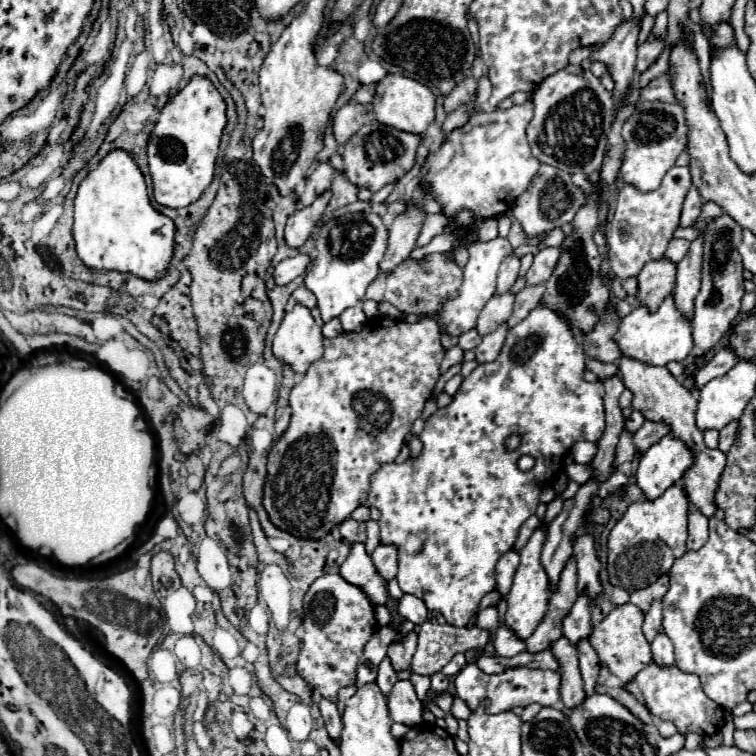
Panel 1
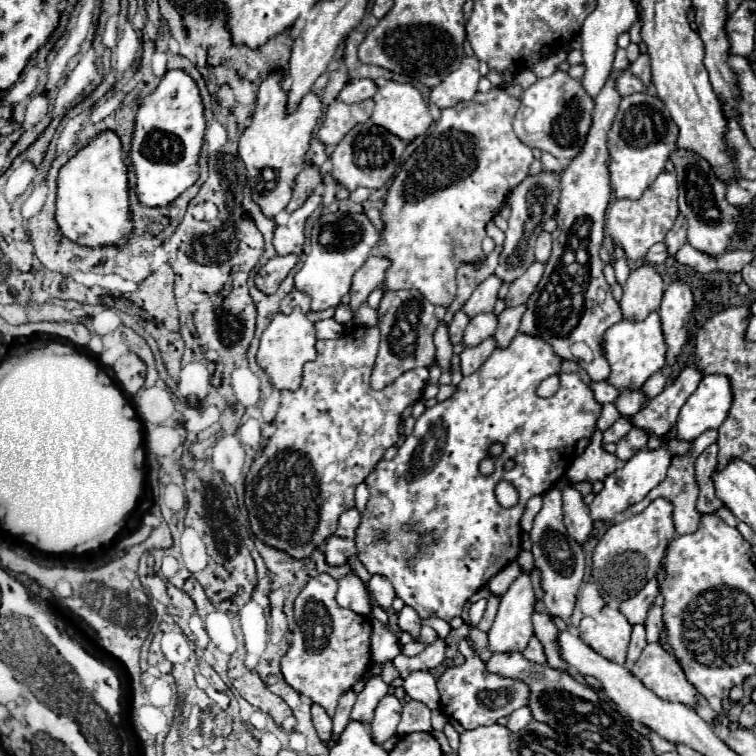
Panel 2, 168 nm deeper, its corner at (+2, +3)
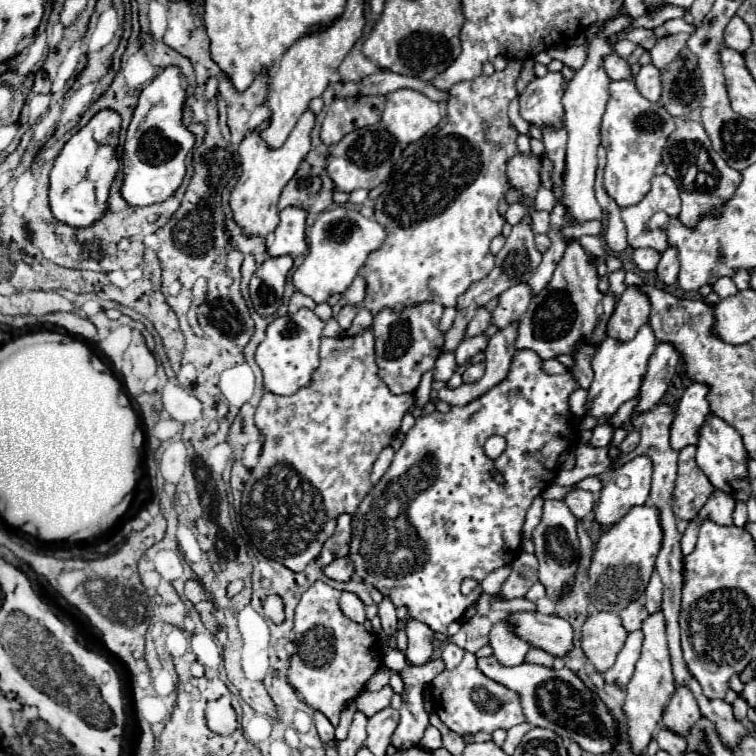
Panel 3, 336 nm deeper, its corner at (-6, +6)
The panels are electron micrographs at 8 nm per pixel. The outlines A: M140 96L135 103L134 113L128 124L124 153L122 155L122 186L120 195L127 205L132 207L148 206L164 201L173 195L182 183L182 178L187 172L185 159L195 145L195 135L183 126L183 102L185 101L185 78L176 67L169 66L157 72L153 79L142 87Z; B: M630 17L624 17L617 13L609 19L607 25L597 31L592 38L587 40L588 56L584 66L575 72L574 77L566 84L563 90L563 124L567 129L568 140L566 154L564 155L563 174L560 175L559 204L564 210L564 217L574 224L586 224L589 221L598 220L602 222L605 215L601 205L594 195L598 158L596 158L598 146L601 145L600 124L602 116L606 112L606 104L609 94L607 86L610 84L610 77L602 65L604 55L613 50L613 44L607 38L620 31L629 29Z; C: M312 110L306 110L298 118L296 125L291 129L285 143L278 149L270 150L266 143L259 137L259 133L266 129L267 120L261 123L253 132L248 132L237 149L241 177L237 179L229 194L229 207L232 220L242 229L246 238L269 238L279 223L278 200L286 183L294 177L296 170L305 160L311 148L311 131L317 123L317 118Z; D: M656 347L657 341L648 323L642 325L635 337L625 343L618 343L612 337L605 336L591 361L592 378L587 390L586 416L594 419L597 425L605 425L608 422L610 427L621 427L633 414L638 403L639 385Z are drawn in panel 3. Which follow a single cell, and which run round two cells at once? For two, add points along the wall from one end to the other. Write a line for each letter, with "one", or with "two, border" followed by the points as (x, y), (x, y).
A: one
B: one
C: one
D: two, border (636, 398), (626, 400), (608, 421)

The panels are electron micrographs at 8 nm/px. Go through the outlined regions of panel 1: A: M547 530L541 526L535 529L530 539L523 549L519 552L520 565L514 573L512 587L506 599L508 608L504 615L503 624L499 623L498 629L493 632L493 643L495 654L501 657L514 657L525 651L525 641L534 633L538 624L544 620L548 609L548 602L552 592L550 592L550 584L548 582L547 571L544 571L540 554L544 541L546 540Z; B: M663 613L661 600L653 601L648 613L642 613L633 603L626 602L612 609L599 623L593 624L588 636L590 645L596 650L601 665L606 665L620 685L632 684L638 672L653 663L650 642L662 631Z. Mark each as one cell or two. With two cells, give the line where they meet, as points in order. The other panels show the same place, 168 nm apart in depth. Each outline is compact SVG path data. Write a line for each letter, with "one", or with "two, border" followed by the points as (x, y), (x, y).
A: two, border (504, 625), (514, 633), (524, 641)
B: two, border (645, 613), (641, 630), (643, 636), (649, 642)

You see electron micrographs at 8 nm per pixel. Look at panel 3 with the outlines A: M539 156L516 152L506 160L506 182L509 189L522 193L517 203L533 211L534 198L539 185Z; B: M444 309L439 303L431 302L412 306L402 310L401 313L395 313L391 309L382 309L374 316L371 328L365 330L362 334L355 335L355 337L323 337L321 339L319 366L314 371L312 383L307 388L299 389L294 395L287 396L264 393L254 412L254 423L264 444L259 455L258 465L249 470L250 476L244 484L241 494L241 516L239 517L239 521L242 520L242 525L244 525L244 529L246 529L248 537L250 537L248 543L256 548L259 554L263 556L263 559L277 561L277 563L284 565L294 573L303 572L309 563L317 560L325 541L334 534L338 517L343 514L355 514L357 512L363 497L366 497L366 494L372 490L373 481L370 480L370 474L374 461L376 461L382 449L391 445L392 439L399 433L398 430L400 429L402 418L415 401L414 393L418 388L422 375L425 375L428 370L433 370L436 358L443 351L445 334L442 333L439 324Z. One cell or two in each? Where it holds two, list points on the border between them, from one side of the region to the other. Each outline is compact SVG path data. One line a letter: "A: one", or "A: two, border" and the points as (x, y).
A: one
B: two, border (371, 328), (374, 339), (374, 359), (379, 378), (394, 394), (407, 392), (413, 394)

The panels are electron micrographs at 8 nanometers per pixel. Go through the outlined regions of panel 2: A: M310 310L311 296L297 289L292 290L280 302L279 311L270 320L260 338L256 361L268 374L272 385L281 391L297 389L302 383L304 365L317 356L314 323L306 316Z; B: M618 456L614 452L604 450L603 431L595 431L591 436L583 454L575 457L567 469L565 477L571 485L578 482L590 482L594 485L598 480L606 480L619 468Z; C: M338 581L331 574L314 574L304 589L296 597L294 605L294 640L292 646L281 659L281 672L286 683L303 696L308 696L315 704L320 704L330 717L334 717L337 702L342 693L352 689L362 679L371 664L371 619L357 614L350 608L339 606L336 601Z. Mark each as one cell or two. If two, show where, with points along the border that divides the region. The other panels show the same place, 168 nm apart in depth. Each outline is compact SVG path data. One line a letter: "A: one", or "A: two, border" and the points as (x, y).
A: two, border (279, 311), (289, 312), (297, 306), (306, 314)
B: one
C: one

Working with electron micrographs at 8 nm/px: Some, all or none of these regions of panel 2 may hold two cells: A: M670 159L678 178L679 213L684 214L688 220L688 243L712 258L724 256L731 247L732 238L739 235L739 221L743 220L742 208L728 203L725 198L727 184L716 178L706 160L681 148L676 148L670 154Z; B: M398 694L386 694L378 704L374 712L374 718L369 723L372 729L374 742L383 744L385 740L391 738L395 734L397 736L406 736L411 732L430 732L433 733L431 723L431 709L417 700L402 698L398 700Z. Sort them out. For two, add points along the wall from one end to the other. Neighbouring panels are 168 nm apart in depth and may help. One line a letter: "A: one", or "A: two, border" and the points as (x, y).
A: one
B: two, border (404, 700), (400, 719), (396, 727), (397, 734)

